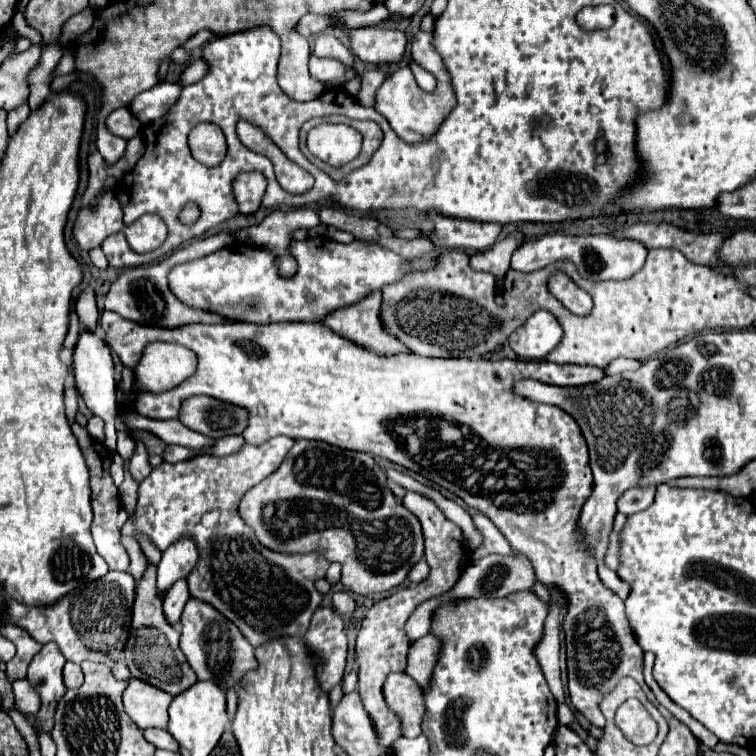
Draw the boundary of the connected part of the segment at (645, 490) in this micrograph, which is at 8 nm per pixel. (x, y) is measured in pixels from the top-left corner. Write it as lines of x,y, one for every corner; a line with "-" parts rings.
653,485
627,489
621,495
621,513
631,515
631,513
637,513
637,511
647,509
651,505
651,501
653,501
653,495
655,495
655,487

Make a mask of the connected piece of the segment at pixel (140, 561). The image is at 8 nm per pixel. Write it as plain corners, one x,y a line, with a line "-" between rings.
123,537
123,547
127,549
129,553
129,559
131,559
131,567
129,567
129,573
135,577
135,581
141,581
145,569
147,569
147,559
141,551
141,545
137,541
131,541
129,537

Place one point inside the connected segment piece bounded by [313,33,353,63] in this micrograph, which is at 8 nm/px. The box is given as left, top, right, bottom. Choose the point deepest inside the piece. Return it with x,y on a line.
326,45

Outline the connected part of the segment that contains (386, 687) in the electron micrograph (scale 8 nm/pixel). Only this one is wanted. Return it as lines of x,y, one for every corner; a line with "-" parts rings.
391,673
383,683
383,697
401,723
401,735
417,737
421,733
419,717
423,715
421,687
405,673

